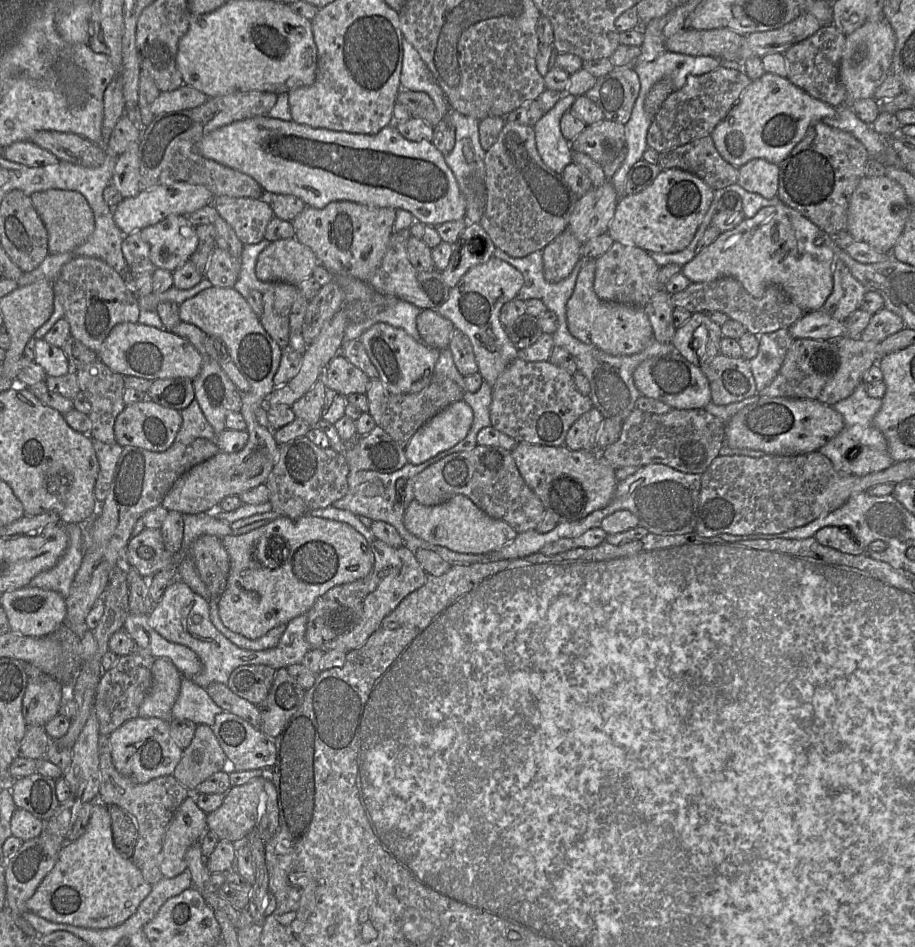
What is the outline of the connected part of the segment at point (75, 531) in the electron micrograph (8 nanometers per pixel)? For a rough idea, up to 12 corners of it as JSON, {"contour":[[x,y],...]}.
{"contour":[[66,524],[68,546],[28,586],[66,596],[83,557],[82,527]]}

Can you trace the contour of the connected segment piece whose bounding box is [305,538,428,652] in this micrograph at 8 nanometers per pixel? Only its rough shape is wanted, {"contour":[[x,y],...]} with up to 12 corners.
{"contour":[[376,538],[364,578],[307,612],[311,648],[362,646],[428,574],[407,546]]}

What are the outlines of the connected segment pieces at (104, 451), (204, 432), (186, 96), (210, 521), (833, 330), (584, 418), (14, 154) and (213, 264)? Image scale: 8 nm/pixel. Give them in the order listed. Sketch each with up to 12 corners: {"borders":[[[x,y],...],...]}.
{"borders":[[[92,440],[99,465],[94,496],[109,493],[123,447]],[[194,399],[180,411],[174,443],[215,440],[214,429]],[[183,84],[161,92],[154,116],[198,107],[209,97]],[[207,511],[183,514],[181,549],[202,535],[235,535],[230,523]],[[819,309],[788,330],[793,339],[838,340],[846,325]],[[592,407],[572,424],[564,446],[594,449],[604,417]],[[30,140],[7,146],[2,157],[28,167],[59,162]],[[216,247],[204,278],[233,288],[240,258]]]}

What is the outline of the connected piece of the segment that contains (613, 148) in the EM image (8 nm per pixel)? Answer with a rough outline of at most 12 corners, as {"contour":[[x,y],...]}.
{"contour":[[603,120],[587,126],[573,152],[602,167],[625,146],[625,126]]}

